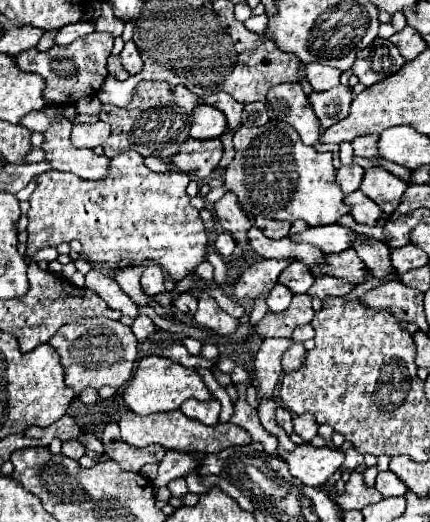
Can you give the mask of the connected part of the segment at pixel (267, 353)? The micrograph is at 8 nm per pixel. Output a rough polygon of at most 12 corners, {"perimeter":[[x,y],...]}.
{"perimeter":[[268,338],[254,354],[258,398],[272,398],[292,340]]}

